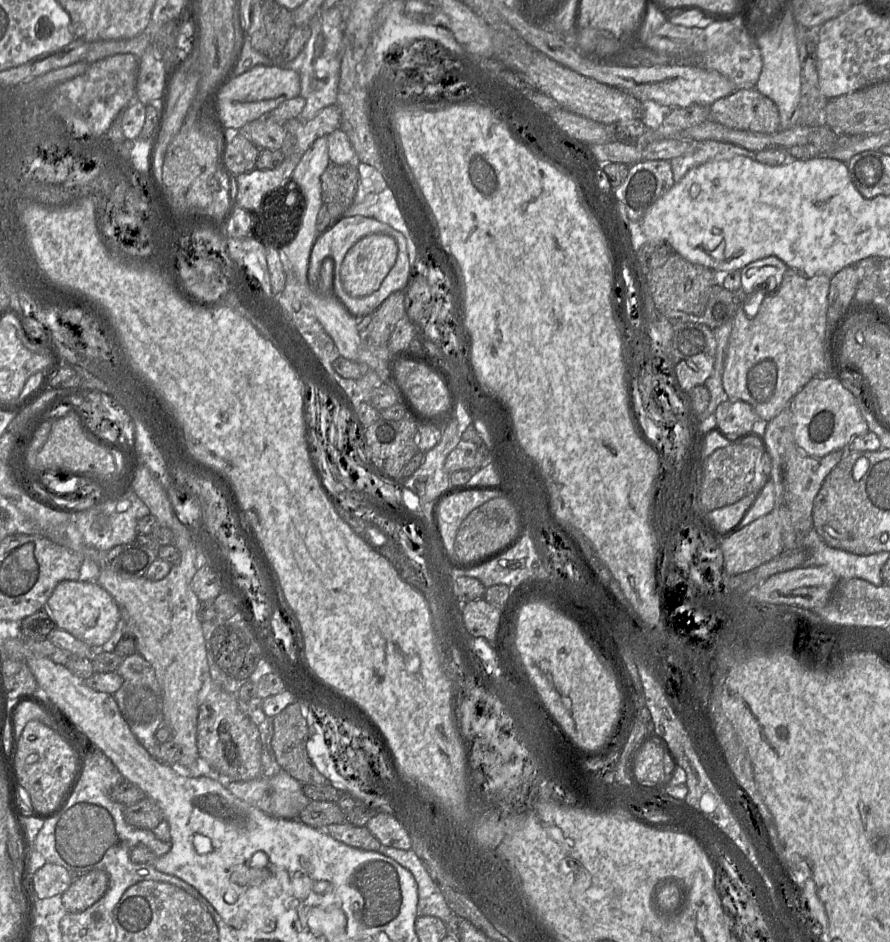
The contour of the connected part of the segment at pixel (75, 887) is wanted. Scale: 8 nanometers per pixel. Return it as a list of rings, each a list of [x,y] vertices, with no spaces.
[[[99,869],[75,877],[69,888],[61,895],[68,913],[81,912],[96,903],[107,891],[109,876]]]

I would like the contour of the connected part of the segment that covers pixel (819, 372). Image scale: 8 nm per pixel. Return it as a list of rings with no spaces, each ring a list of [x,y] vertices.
[[[789,268],[785,271],[781,282],[778,286],[778,288],[773,288],[772,290],[768,291],[767,289],[764,288],[764,286],[760,289],[757,289],[753,293],[749,293],[746,296],[746,299],[744,302],[739,306],[738,310],[736,311],[734,315],[734,325],[730,334],[730,338],[728,341],[728,347],[727,347],[727,355],[726,355],[726,360],[725,360],[725,365],[724,365],[724,371],[722,375],[722,382],[723,382],[723,388],[725,392],[727,393],[728,397],[730,400],[742,400],[747,403],[749,403],[755,412],[758,414],[759,418],[761,421],[770,421],[772,420],[775,416],[777,416],[785,407],[789,406],[789,402],[791,399],[815,376],[828,376],[828,375],[823,375],[826,373],[826,349],[828,345],[828,327],[827,327],[827,310],[828,310],[828,294],[829,294],[829,289],[830,289],[830,282],[831,282],[831,277],[827,275],[815,275],[813,277],[807,277],[803,275],[801,272]]]

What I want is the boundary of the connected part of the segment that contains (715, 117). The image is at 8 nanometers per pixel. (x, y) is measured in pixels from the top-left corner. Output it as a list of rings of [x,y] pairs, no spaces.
[[[738,88],[709,108],[710,119],[728,128],[765,134],[780,130],[776,104],[755,88]]]

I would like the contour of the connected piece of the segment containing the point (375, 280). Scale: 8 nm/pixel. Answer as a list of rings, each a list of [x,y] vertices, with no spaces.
[[[371,234],[357,241],[346,253],[341,264],[341,281],[345,291],[354,298],[363,298],[376,292],[397,258],[395,240],[384,234]]]

